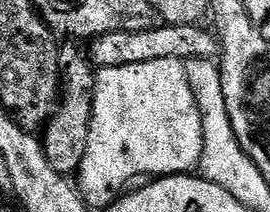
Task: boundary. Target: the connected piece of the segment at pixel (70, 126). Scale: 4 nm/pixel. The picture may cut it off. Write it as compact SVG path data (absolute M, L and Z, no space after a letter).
M67 44L59 51L59 68L61 71L61 101L58 103L54 114L47 120L47 125L41 131L41 141L43 151L47 154L47 160L51 167L58 174L71 176L78 171L81 160L85 156L85 148L89 140L89 132L91 131L91 105L93 104L93 96L95 95L95 74L93 66L85 57L84 51L78 50L78 45Z

